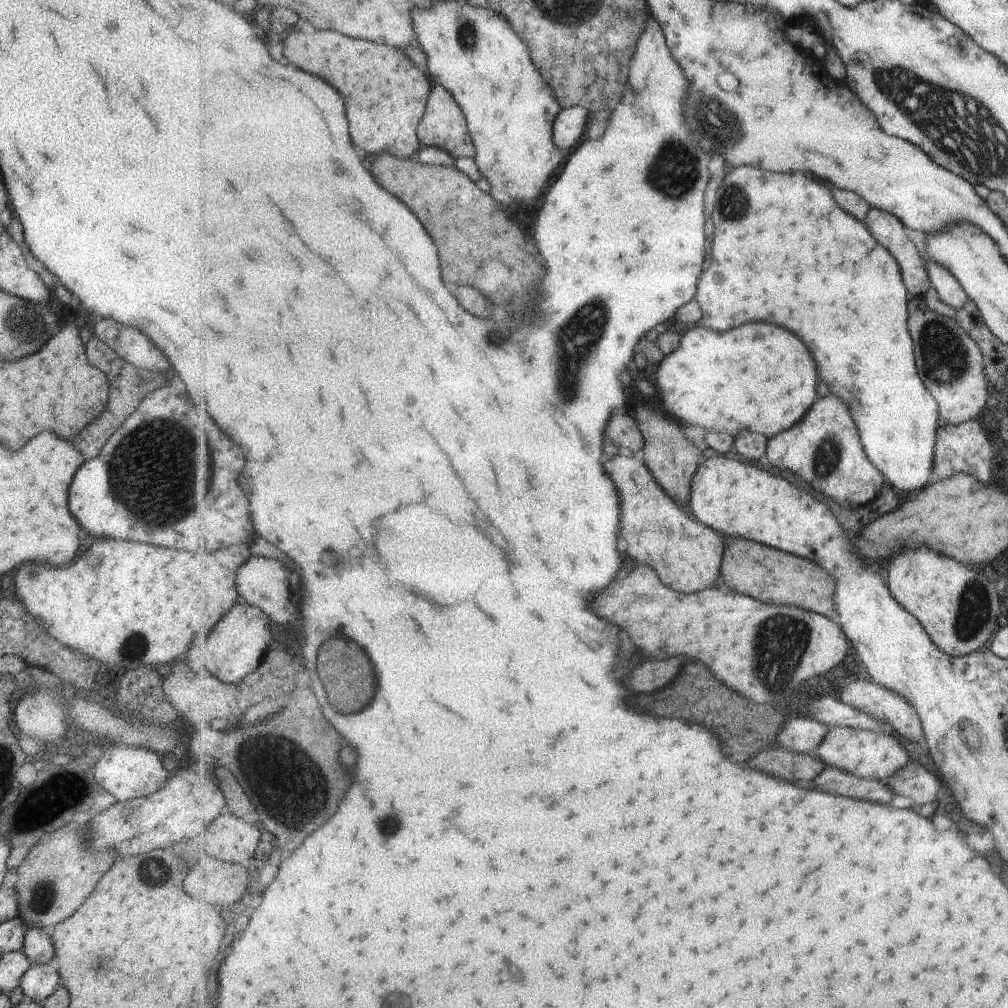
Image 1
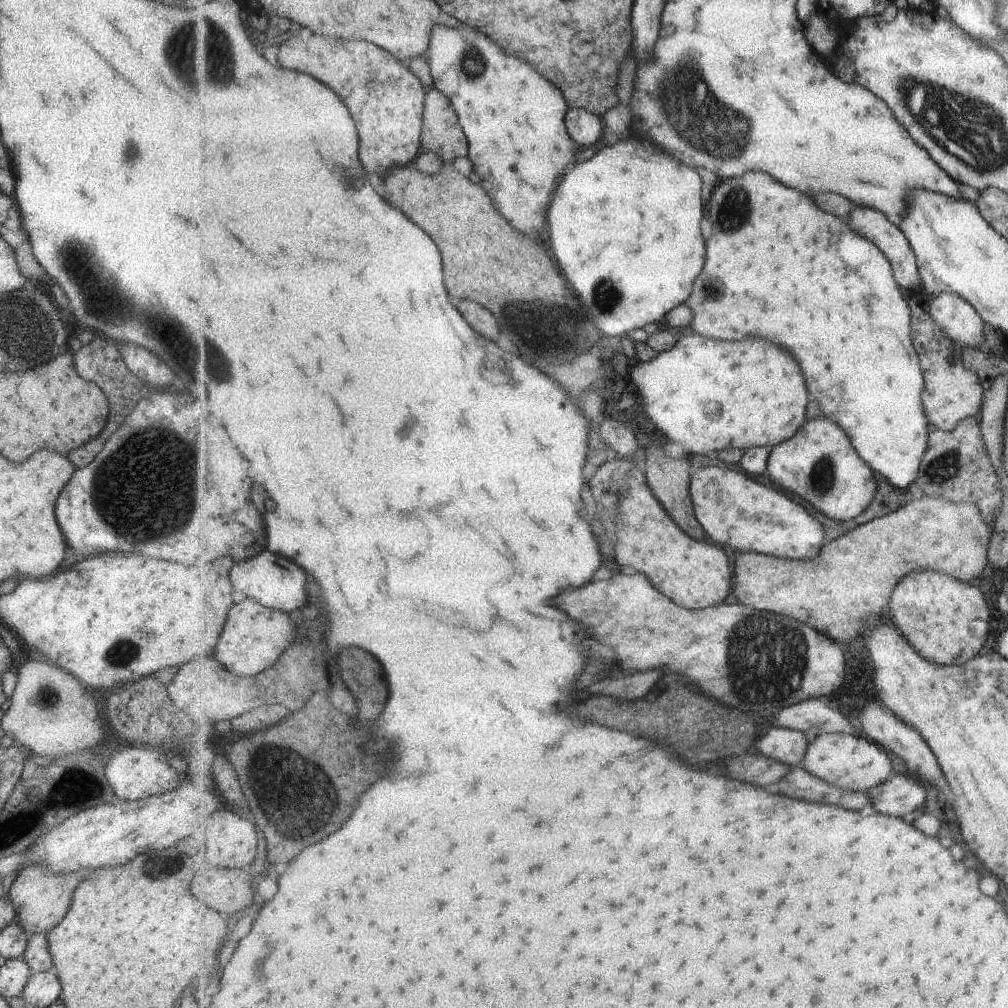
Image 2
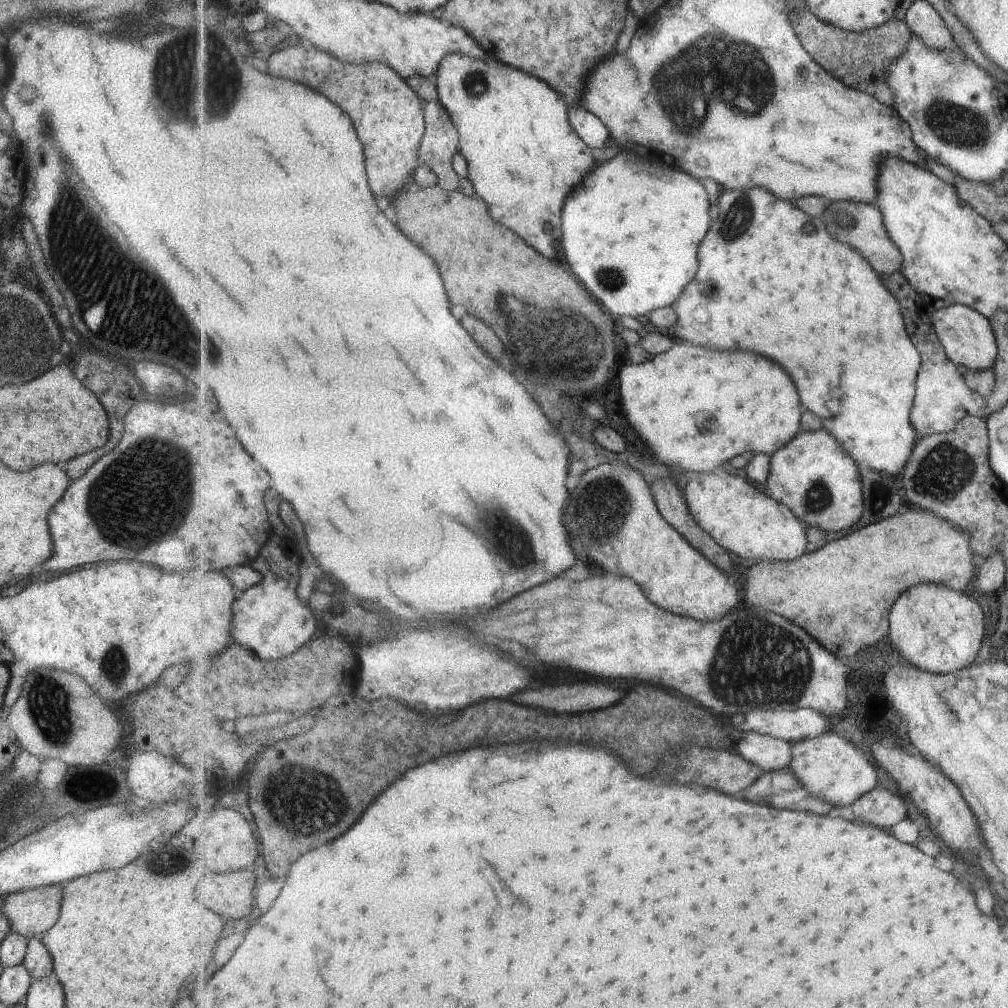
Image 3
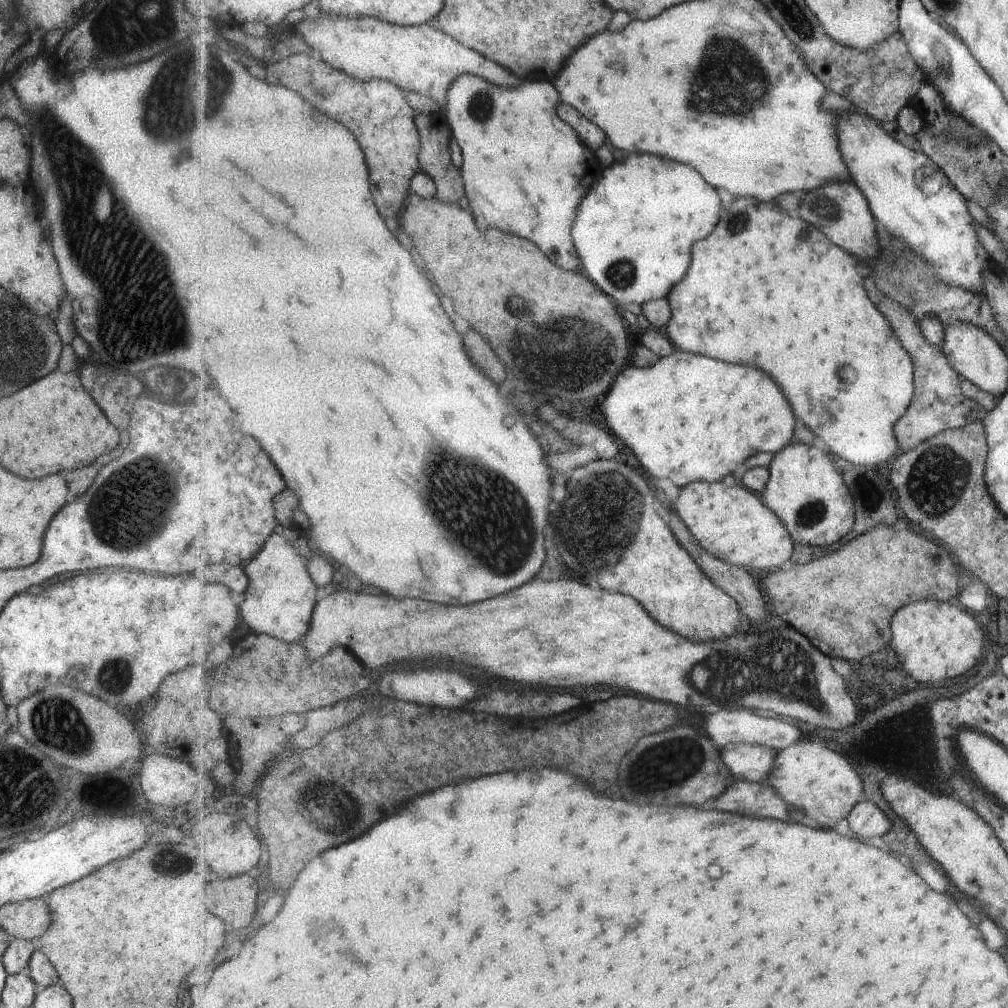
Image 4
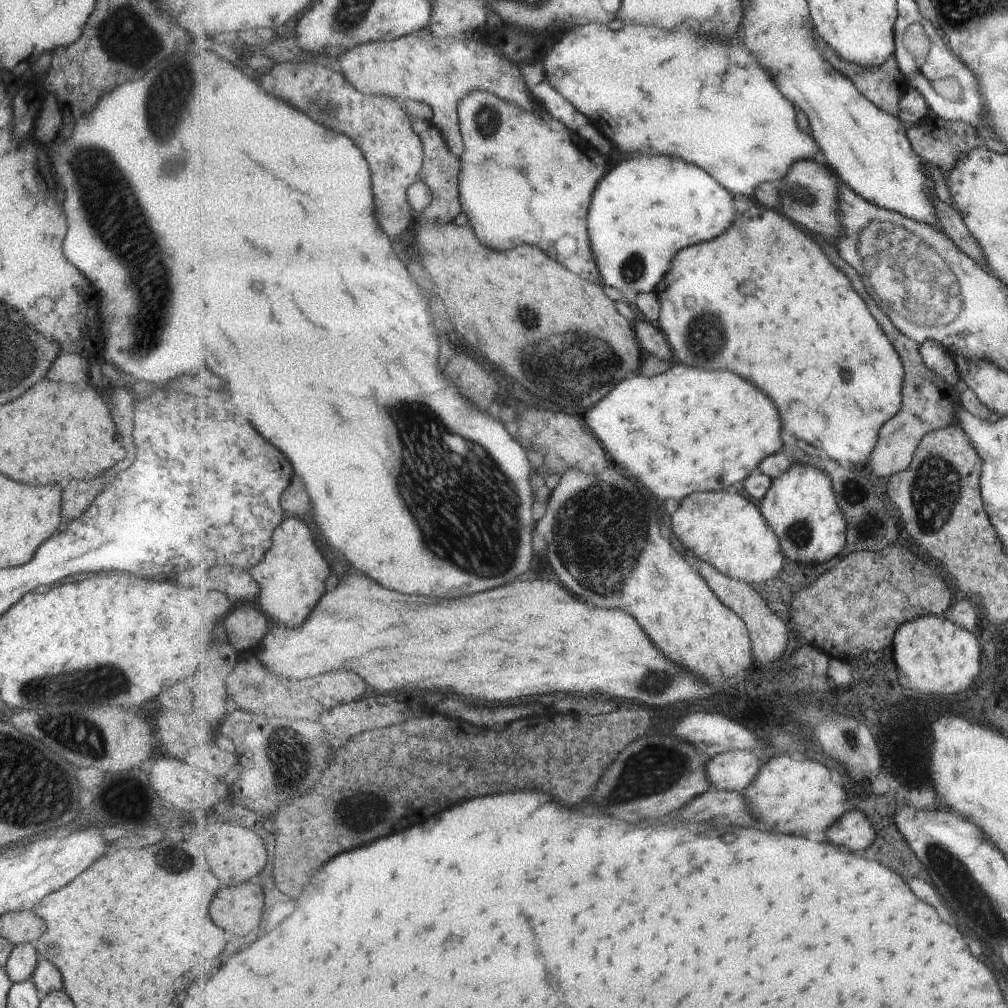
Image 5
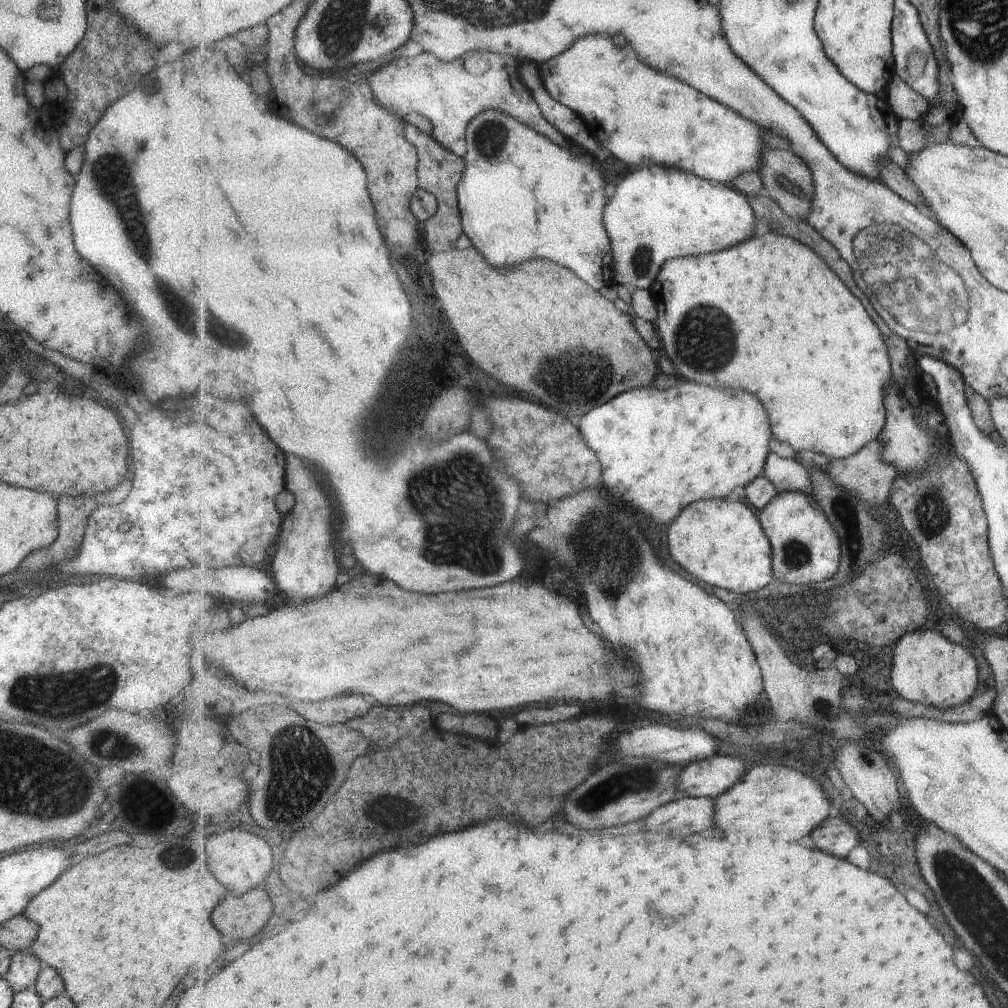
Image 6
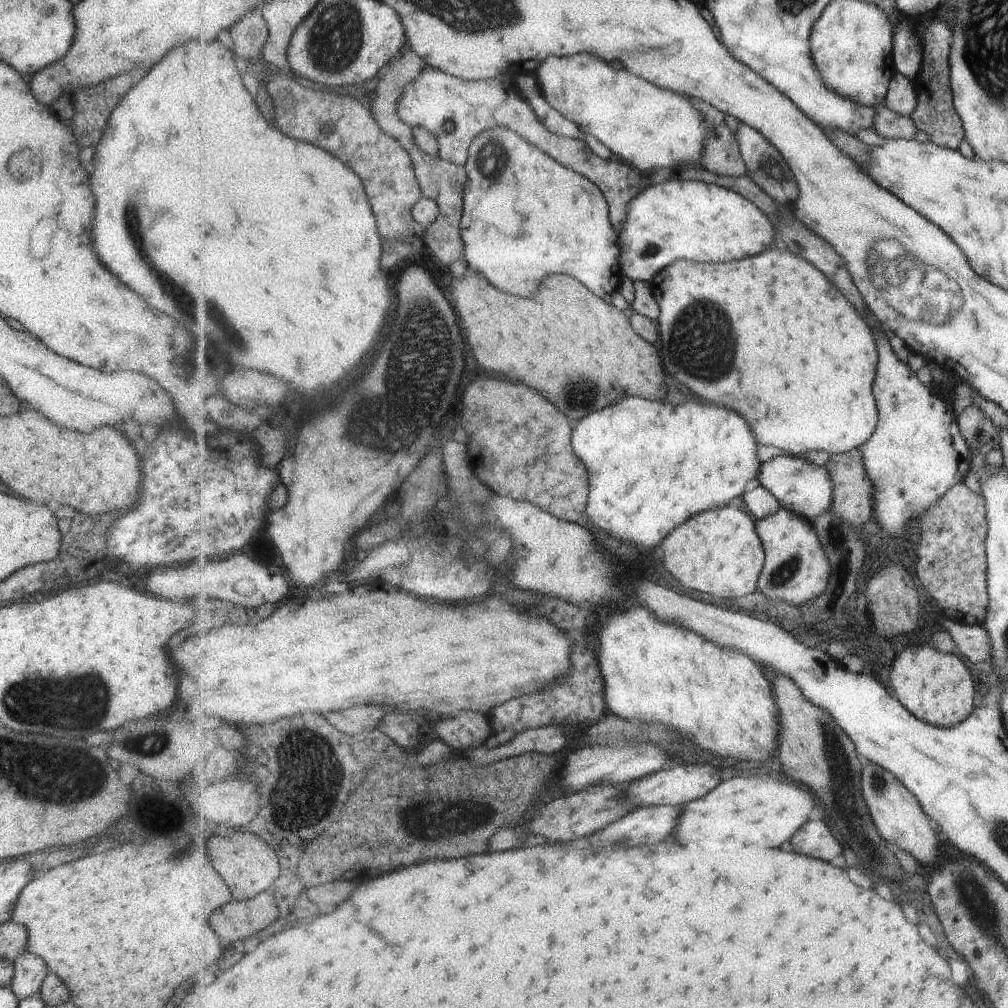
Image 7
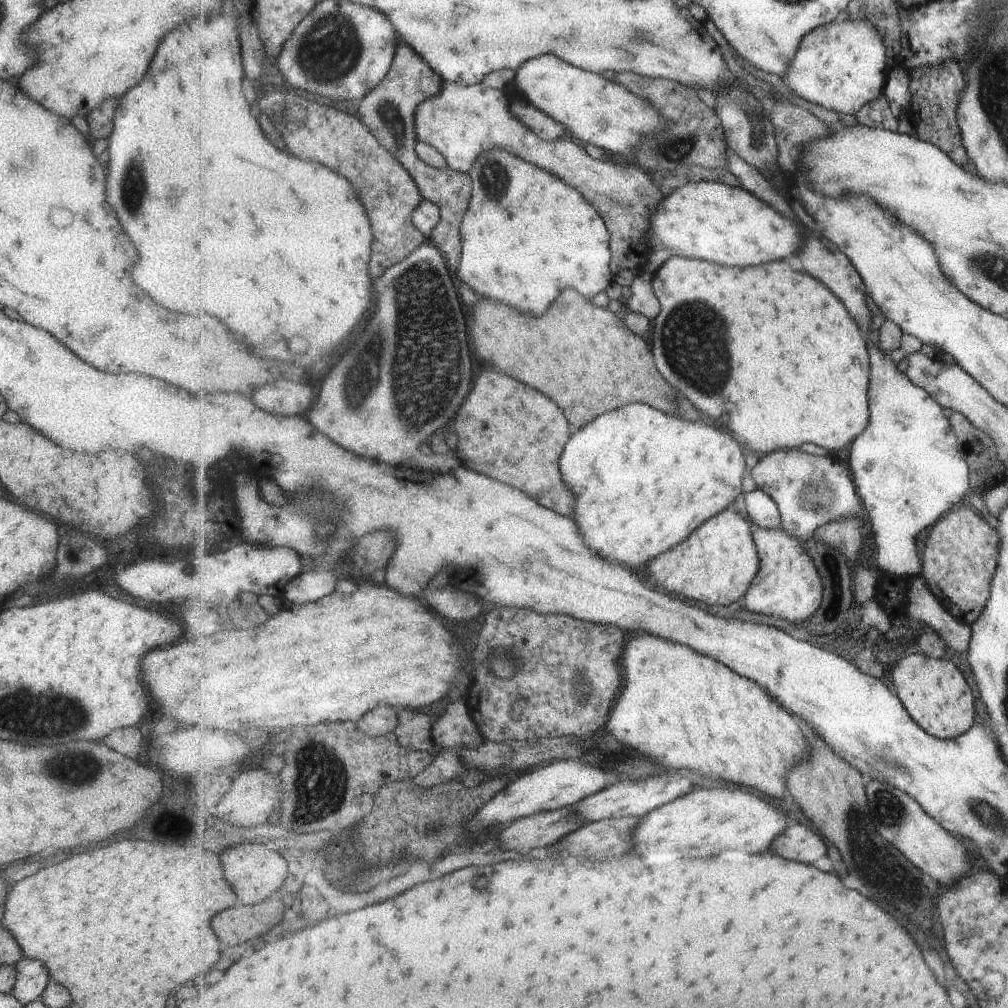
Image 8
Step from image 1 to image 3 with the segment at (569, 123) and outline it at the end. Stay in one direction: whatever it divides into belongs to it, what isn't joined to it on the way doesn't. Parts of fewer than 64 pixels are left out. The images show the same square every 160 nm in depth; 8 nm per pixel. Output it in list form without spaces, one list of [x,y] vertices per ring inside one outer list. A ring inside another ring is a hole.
[[[583,107],[570,108],[570,123],[580,137],[593,148],[603,148],[612,142],[610,129],[603,121]]]

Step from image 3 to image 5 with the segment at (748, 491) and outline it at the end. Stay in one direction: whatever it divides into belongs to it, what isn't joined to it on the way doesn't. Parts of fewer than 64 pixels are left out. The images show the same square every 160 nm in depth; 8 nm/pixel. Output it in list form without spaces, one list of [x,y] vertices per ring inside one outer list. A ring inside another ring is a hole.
[[[707,491],[693,493],[682,500],[678,509],[671,516],[671,528],[687,554],[698,557],[701,561],[711,563],[719,572],[738,581],[762,588],[764,582],[773,578],[785,576],[785,568],[789,570],[789,560],[782,551],[782,544],[774,529],[766,521],[760,508],[757,508],[749,498],[741,494],[731,494],[727,491]]]

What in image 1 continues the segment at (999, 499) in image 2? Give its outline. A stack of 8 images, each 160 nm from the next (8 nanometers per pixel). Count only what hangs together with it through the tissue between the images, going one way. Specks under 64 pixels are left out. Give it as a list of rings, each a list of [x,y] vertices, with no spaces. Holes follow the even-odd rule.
[[[969,421],[959,426],[942,424],[938,428],[938,443],[935,449],[933,473],[938,481],[951,478],[959,473],[965,473],[979,479],[983,484],[989,485],[991,458],[993,458],[993,452],[989,448],[987,434],[983,432],[979,422]]]

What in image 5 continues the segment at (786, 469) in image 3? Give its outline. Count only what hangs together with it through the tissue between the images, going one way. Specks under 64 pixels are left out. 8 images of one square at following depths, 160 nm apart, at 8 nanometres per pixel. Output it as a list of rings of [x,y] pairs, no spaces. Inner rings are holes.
[[[794,464],[785,474],[773,480],[760,511],[774,529],[782,544],[783,554],[794,563],[823,564],[843,554],[847,540],[847,521],[838,505],[829,476],[813,466]]]

